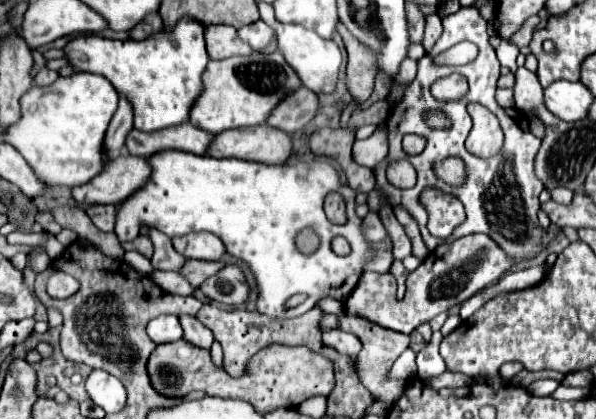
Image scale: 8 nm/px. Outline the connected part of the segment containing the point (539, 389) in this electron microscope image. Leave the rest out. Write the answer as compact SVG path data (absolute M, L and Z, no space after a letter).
M539 379L539 381L533 381L533 383L527 387L527 391L531 391L531 393L537 395L537 397L543 397L543 395L553 393L557 387L559 387L559 383L557 383L555 379Z

